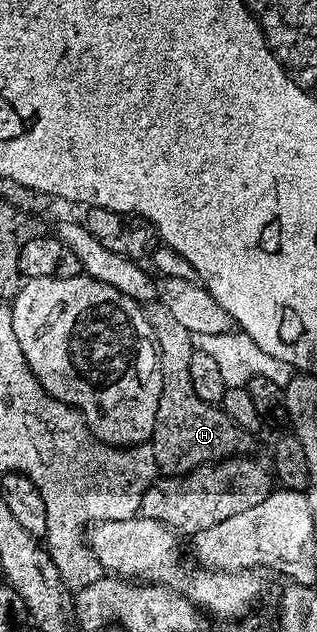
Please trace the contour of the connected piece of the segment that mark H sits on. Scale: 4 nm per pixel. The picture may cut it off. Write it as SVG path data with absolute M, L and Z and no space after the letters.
M158 302L146 305L147 321L155 336L161 366L161 398L157 402L155 425L151 431L149 451L156 469L163 476L182 476L204 462L214 462L242 453L245 434L227 417L222 407L206 404L197 398L189 378L189 358L197 350L191 332L181 326L180 320Z

